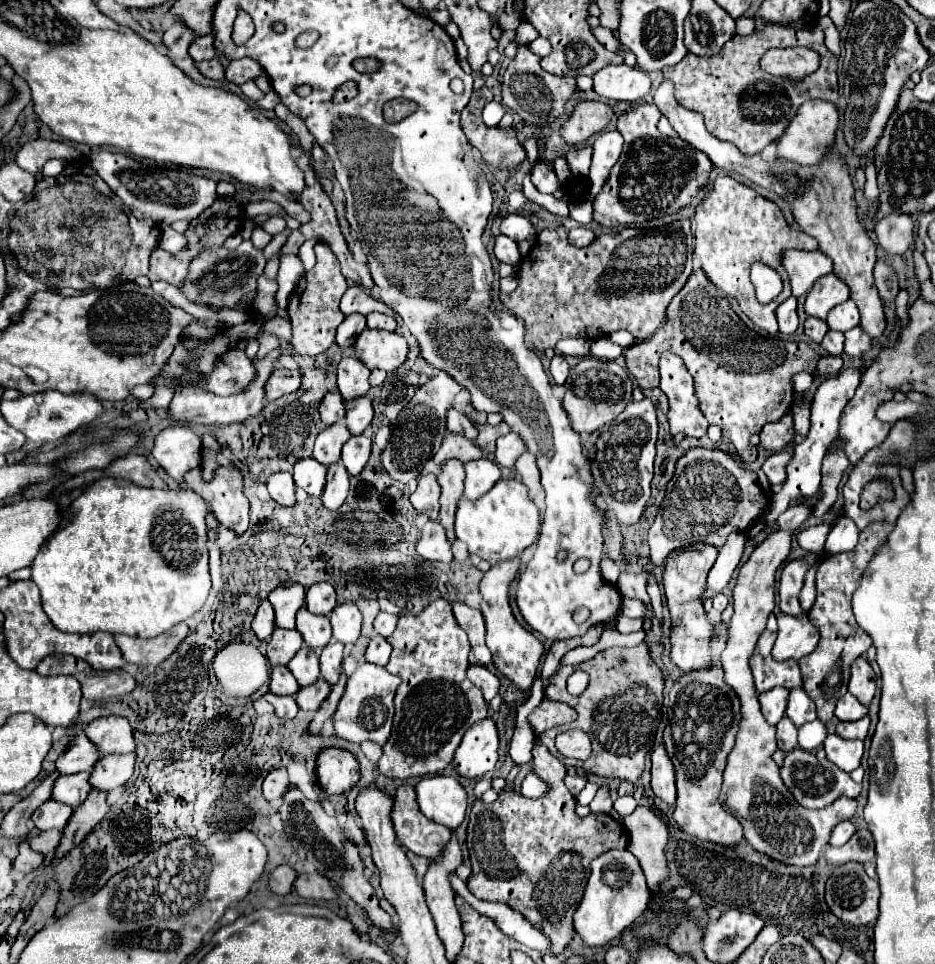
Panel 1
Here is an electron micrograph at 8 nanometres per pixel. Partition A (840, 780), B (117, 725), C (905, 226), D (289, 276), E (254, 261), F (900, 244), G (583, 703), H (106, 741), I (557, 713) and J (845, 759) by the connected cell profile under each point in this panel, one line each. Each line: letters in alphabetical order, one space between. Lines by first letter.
A
B H
C F
D
E
G
I
J

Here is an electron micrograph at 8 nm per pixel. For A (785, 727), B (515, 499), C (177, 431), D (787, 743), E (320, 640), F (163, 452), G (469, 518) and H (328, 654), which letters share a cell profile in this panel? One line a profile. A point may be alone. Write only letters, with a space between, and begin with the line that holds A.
A D
B G
C F
E
H

